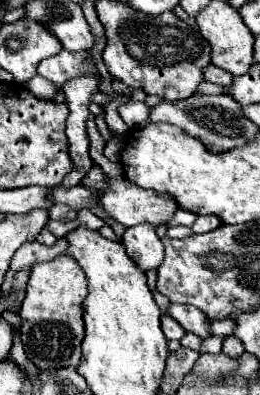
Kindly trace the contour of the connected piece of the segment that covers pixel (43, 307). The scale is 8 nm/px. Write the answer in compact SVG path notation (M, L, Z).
M61 254L51 262L41 262L31 268L31 276L25 288L25 300L21 304L21 342L27 358L39 370L77 368L81 360L81 342L85 336L83 326L83 300L87 296L87 278L79 270L79 264Z

